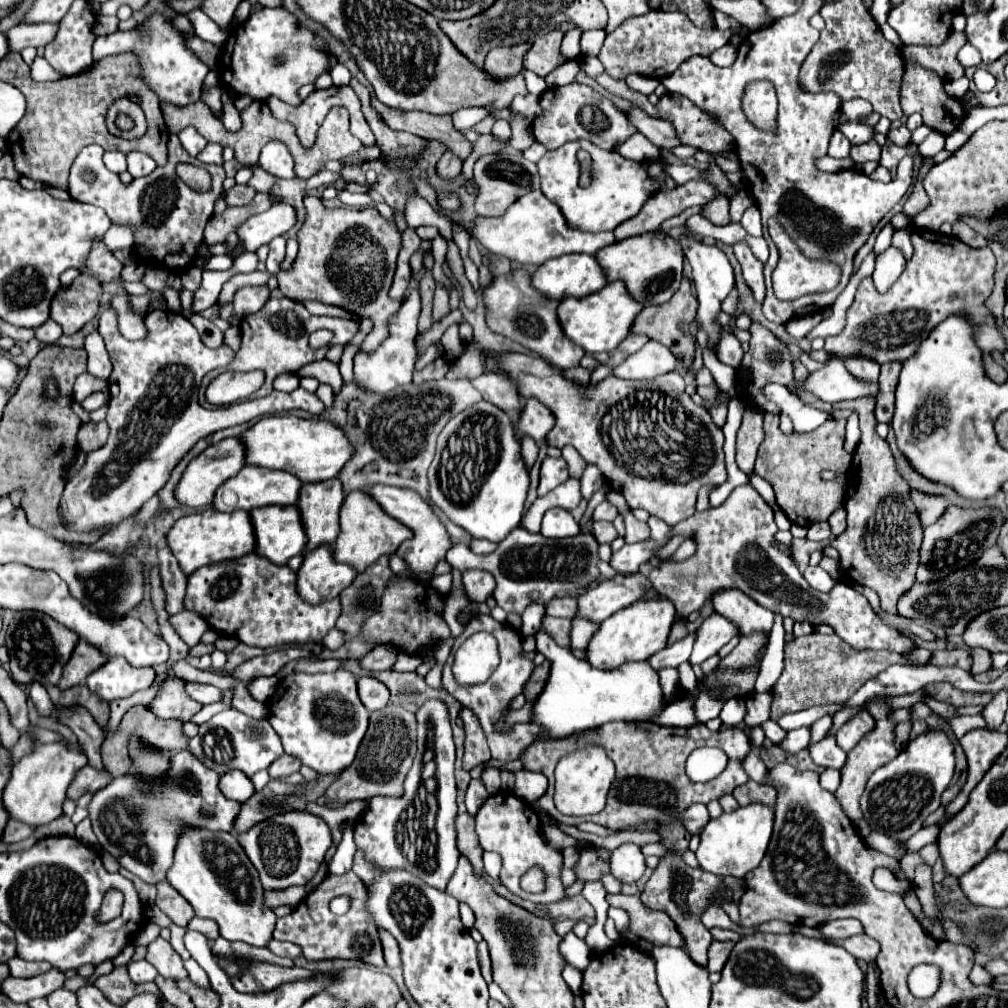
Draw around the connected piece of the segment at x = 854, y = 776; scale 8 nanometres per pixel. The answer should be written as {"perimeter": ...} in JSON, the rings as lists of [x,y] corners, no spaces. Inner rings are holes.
{"perimeter":[[[884,696],[870,698],[870,700],[864,702],[864,706],[866,706],[866,710],[874,716],[876,726],[848,752],[848,762],[846,762],[846,766],[842,768],[842,784],[840,784],[838,792],[834,792],[834,794],[838,796],[838,800],[840,800],[840,804],[842,804],[844,814],[846,814],[852,822],[856,822],[856,820],[862,818],[860,796],[862,796],[862,792],[864,792],[864,786],[866,786],[868,776],[870,776],[874,770],[878,770],[880,766],[888,764],[890,760],[894,760],[894,758],[898,756],[898,750],[896,750],[896,746],[894,746],[894,728],[896,728],[896,724],[890,720],[890,714],[892,714],[894,710],[886,704],[886,698],[884,698]]]}

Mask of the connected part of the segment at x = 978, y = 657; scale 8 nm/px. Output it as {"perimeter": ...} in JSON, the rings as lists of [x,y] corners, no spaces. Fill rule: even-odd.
{"perimeter":[[[974,648],[972,650],[972,674],[978,674],[978,672],[986,672],[992,668],[992,654],[984,648]]]}

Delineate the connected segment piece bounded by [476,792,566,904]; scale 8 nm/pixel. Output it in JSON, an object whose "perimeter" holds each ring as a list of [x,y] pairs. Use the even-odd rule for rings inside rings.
{"perimeter":[[[502,792],[504,796],[490,796],[482,808],[476,814],[476,834],[478,842],[484,850],[494,850],[502,856],[504,866],[500,872],[502,884],[512,890],[514,894],[532,900],[536,904],[550,904],[550,902],[560,902],[566,898],[564,886],[558,880],[560,868],[562,868],[562,850],[546,844],[540,836],[540,820],[538,814],[534,812],[532,806],[528,806],[520,798],[510,798],[510,792]],[[532,866],[542,866],[548,874],[548,888],[542,894],[526,894],[520,888],[520,878],[522,874],[532,868]]]}

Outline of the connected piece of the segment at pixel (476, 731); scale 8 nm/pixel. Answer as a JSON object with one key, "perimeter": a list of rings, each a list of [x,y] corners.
{"perimeter":[[[462,708],[460,718],[464,722],[464,732],[466,732],[466,742],[464,742],[464,770],[472,770],[480,764],[486,764],[490,760],[490,748],[486,746],[486,736],[482,734],[482,728],[478,726],[478,718],[474,718],[472,710]]]}

